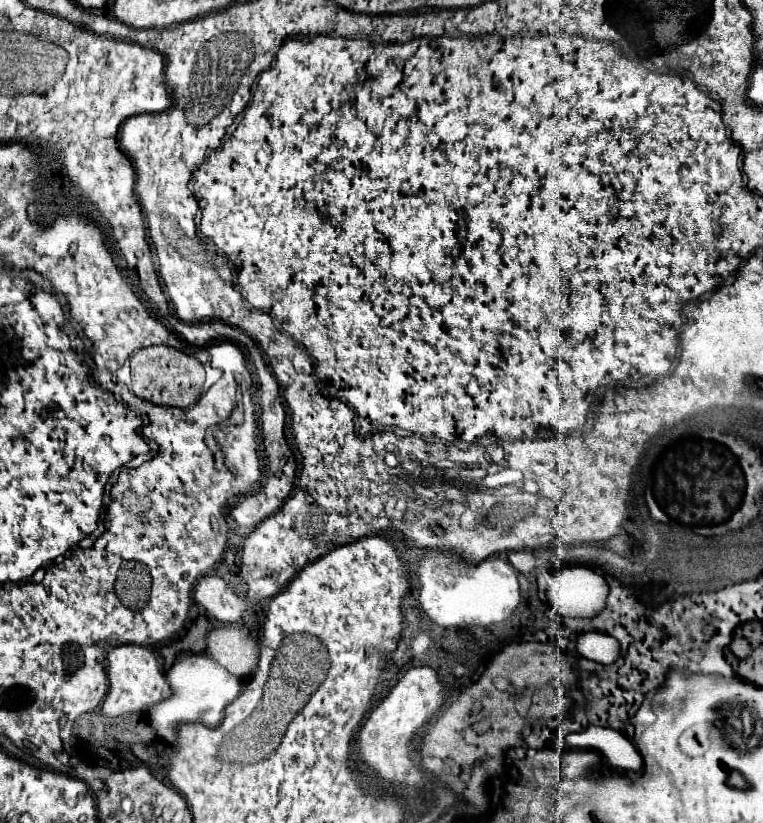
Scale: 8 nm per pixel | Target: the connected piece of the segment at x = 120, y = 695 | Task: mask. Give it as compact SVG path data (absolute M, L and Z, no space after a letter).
M118 645L108 653L108 681L110 687L102 701L102 713L108 717L146 713L154 703L168 699L172 693L160 660L150 647L142 645Z

